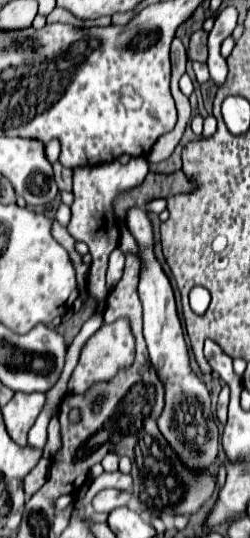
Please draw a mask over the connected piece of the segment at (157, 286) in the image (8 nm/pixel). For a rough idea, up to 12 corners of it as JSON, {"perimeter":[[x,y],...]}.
{"perimeter":[[145,209],[127,213],[141,255],[149,357],[165,381],[159,429],[193,469],[217,457],[207,387],[189,367],[173,287]]}

